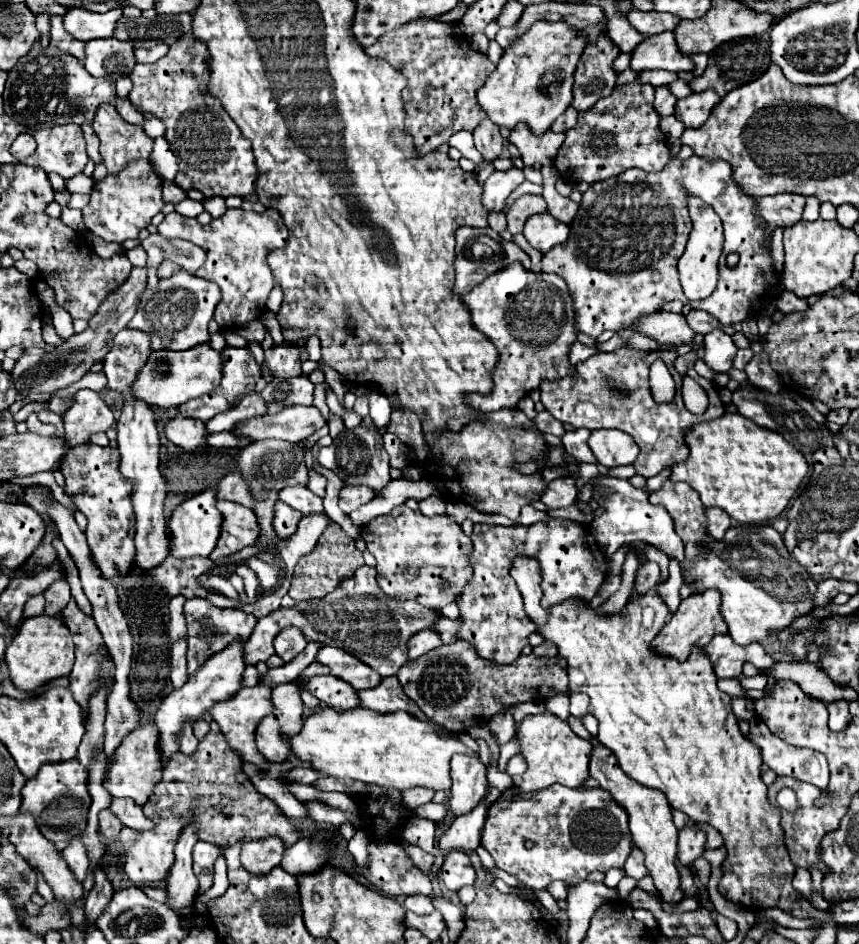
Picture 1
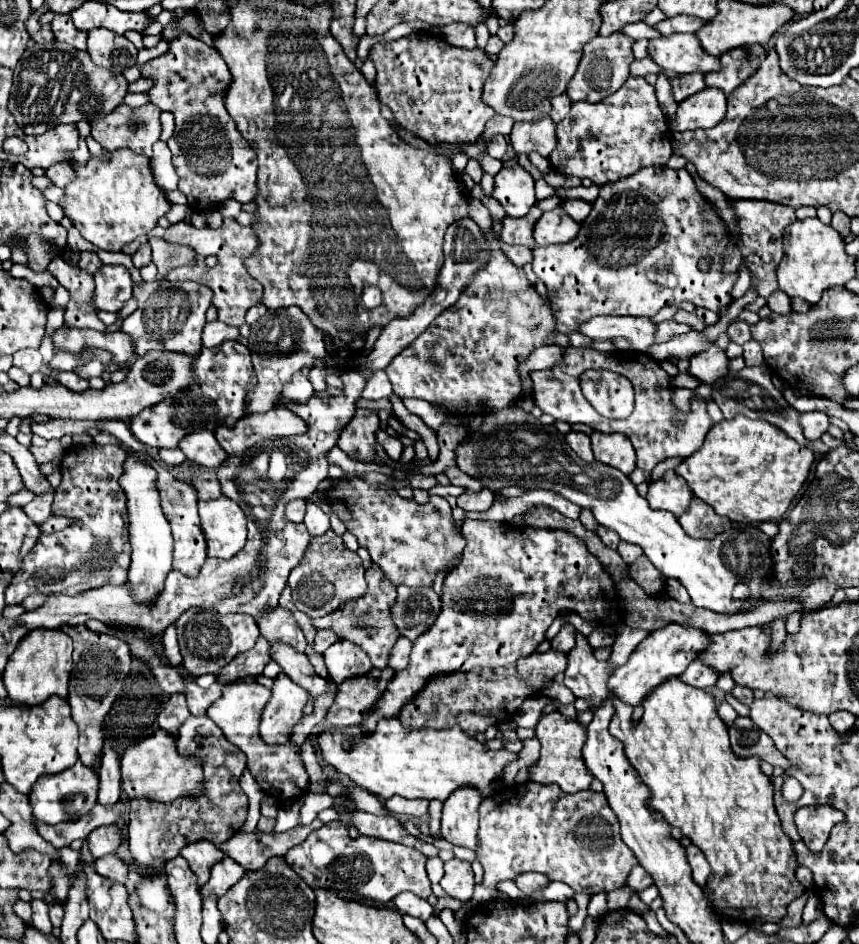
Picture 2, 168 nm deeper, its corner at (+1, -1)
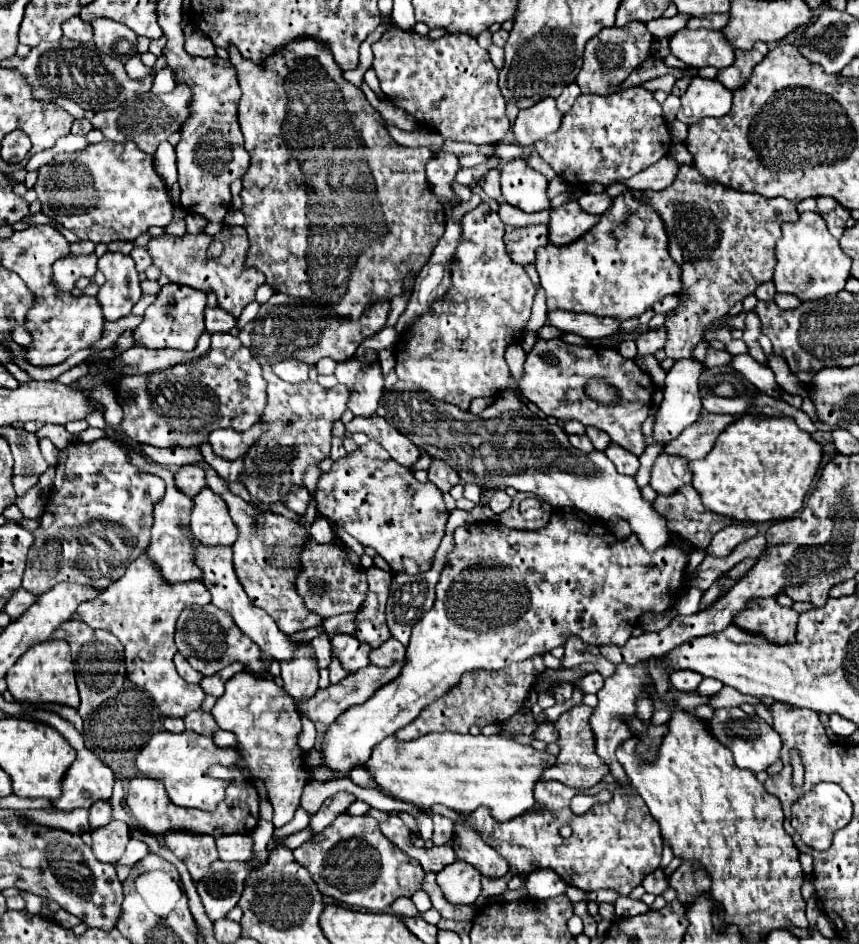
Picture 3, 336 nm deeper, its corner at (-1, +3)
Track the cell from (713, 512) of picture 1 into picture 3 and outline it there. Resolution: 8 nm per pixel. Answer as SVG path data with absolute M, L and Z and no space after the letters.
M692 484L682 486L670 496L658 494L652 508L666 518L670 532L678 532L696 548L708 548L712 536L732 524L730 518L704 510L700 494Z

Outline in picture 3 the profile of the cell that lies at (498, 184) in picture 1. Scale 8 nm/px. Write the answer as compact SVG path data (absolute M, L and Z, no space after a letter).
M524 158L504 162L500 168L502 194L508 204L524 212L552 210L548 198L548 180L536 172Z

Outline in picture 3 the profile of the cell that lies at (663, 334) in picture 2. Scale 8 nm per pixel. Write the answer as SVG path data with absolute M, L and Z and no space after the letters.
M664 328L660 330L648 330L636 336L636 346L638 346L638 354L654 354L656 350L664 348Z

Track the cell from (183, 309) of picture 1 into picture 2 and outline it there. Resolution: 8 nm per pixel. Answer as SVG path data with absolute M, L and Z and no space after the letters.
M154 280L134 284L132 296L138 302L136 312L132 312L124 322L122 330L134 338L136 352L140 354L140 338L144 342L158 342L166 350L184 352L184 354L198 354L202 348L202 328L206 324L206 310L212 304L212 294L208 286L198 282L168 282L168 280Z

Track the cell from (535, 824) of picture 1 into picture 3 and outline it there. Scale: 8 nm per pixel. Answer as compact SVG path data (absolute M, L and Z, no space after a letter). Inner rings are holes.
M538 782L536 784L536 800L544 806L544 810L534 810L534 814L524 814L514 818L512 822L496 822L484 806L474 810L466 820L472 830L476 830L482 840L492 846L500 856L504 856L510 864L510 870L504 878L482 878L482 894L478 896L476 906L484 906L492 896L500 896L506 892L506 884L518 872L532 872L538 868L552 868L556 874L564 878L566 884L576 886L584 892L610 888L620 896L628 896L650 872L660 866L662 858L662 836L660 826L648 812L640 794L628 784L608 784L600 782L588 790L568 788L560 782ZM600 790L610 790L614 798L604 804L594 804L586 814L576 816L570 810L570 800L576 794L596 796ZM564 824L572 826L572 836L566 840L560 836L560 828Z

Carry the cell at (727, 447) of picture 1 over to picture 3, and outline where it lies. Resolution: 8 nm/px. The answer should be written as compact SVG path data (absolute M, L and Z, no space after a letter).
M742 414L732 426L728 426L728 430L724 430L724 434L720 434L708 458L690 462L690 470L694 472L692 484L706 510L738 522L776 522L792 518L802 508L820 462L822 444L818 444L808 432L800 430L792 418L748 418Z

